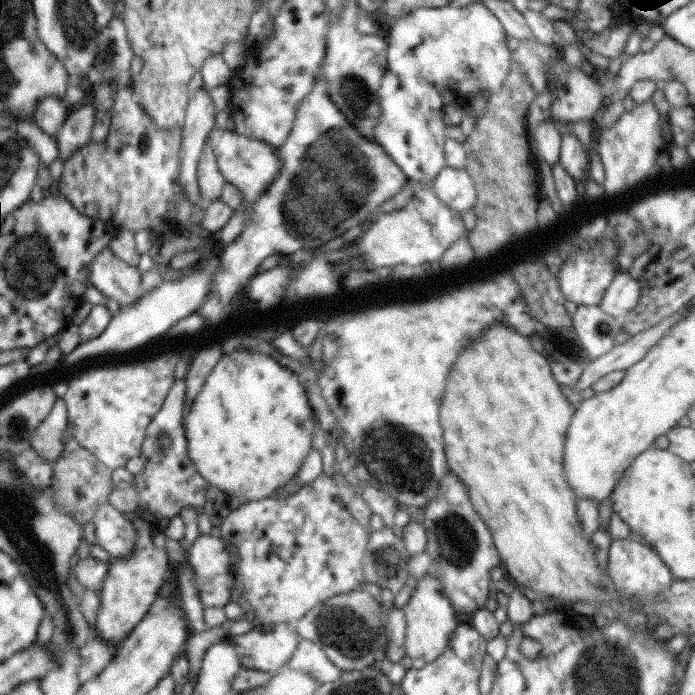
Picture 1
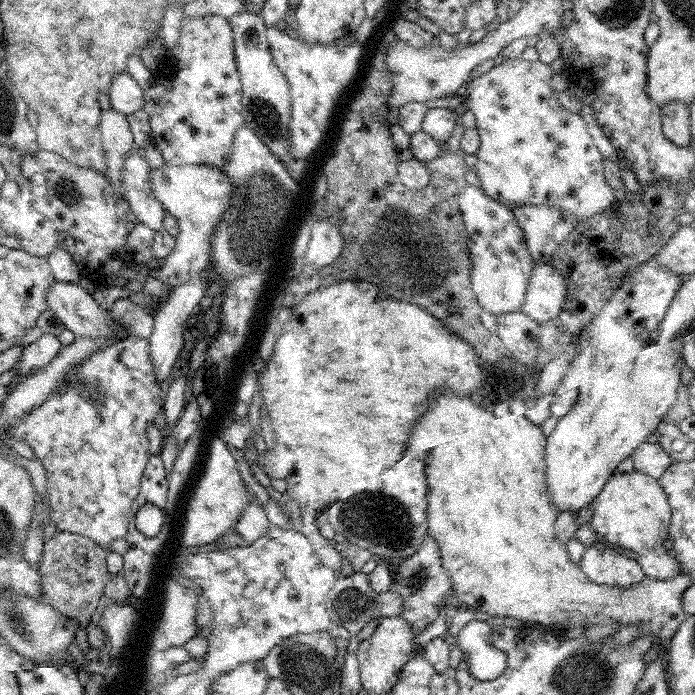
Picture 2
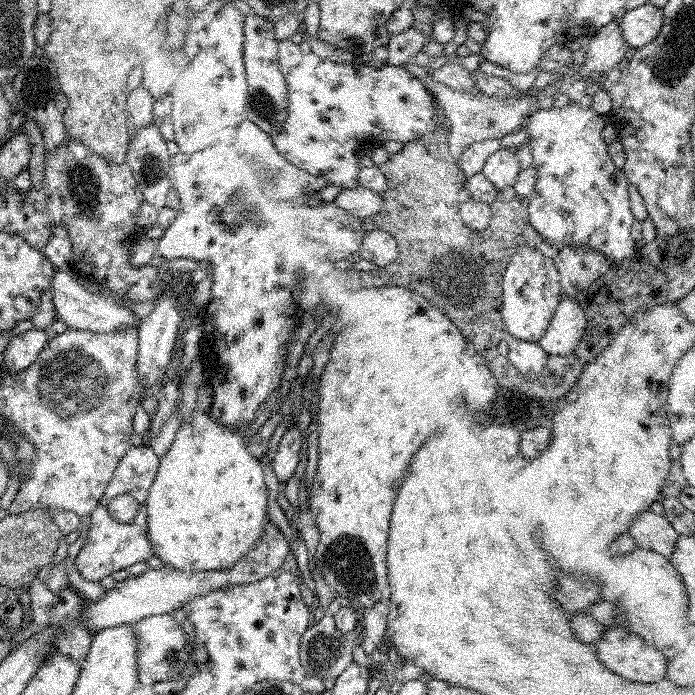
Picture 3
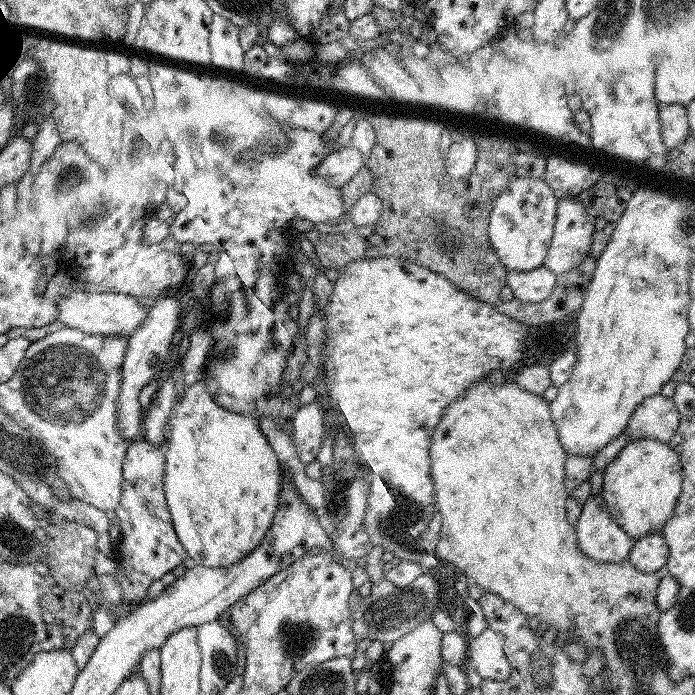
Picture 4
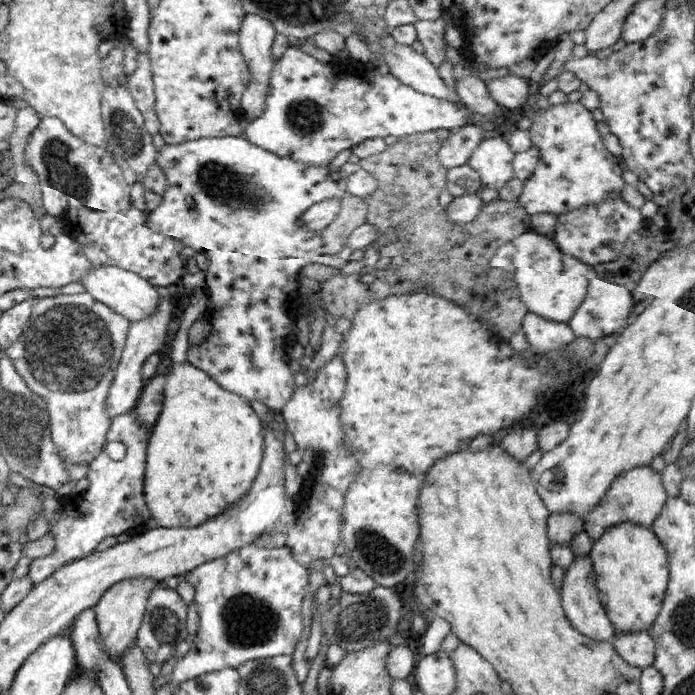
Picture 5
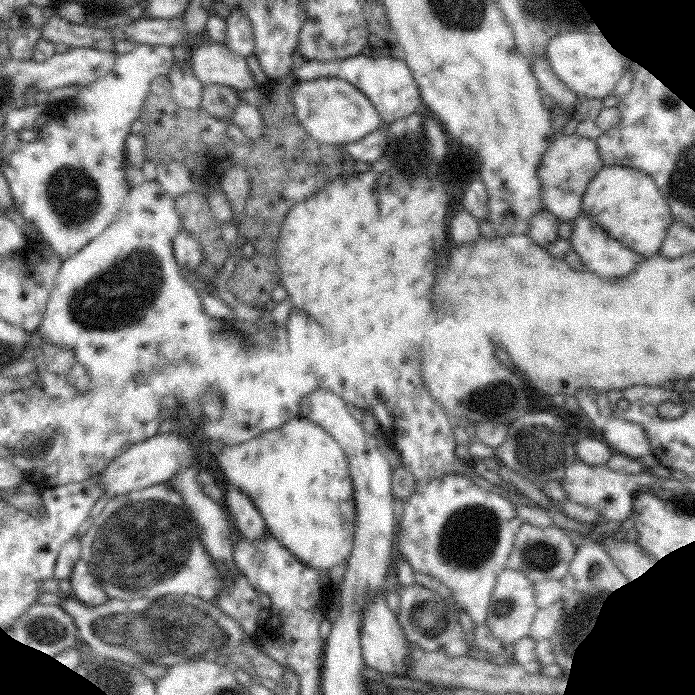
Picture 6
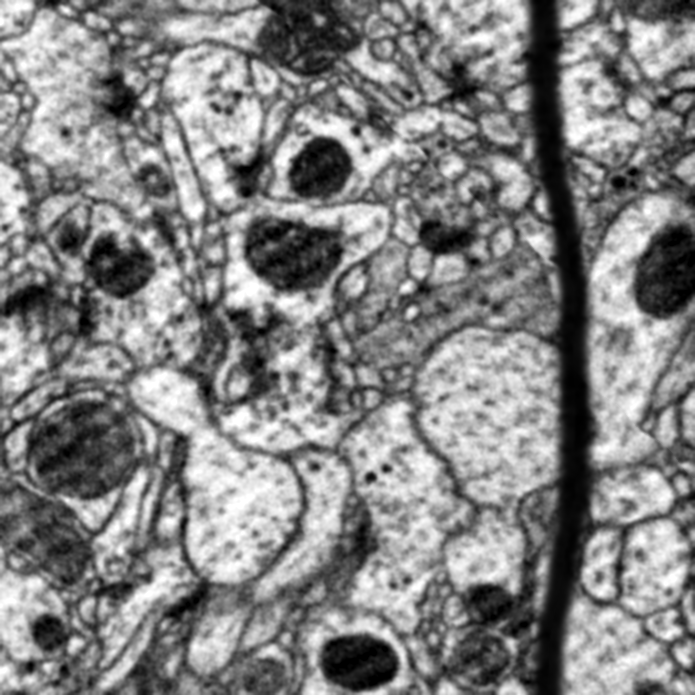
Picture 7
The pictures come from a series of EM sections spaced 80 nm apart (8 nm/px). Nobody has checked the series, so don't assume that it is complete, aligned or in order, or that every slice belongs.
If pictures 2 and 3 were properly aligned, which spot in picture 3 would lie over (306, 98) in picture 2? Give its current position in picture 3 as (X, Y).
(312, 101)

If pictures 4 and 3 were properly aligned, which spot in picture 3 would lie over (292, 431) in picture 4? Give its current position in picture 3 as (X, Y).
(275, 452)

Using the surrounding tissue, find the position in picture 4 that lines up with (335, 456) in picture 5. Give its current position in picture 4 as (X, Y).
(356, 456)

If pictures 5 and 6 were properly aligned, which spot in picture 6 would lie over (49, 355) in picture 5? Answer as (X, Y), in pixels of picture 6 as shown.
(134, 566)

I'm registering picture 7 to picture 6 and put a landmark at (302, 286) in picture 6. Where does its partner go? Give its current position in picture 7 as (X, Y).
(425, 386)

